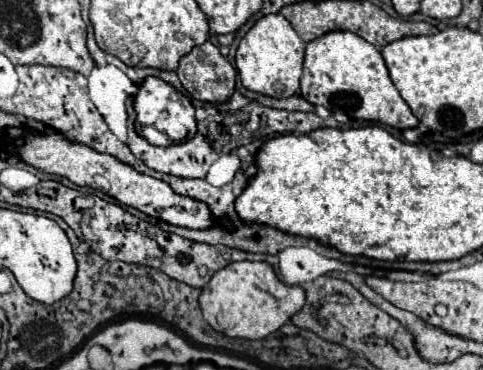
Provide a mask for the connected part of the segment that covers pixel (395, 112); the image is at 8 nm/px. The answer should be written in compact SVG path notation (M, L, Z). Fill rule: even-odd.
M327 32L307 44L301 96L311 104L321 104L331 112L343 112L353 120L369 120L399 130L415 128L419 120L401 98L389 78L381 52L353 32Z

